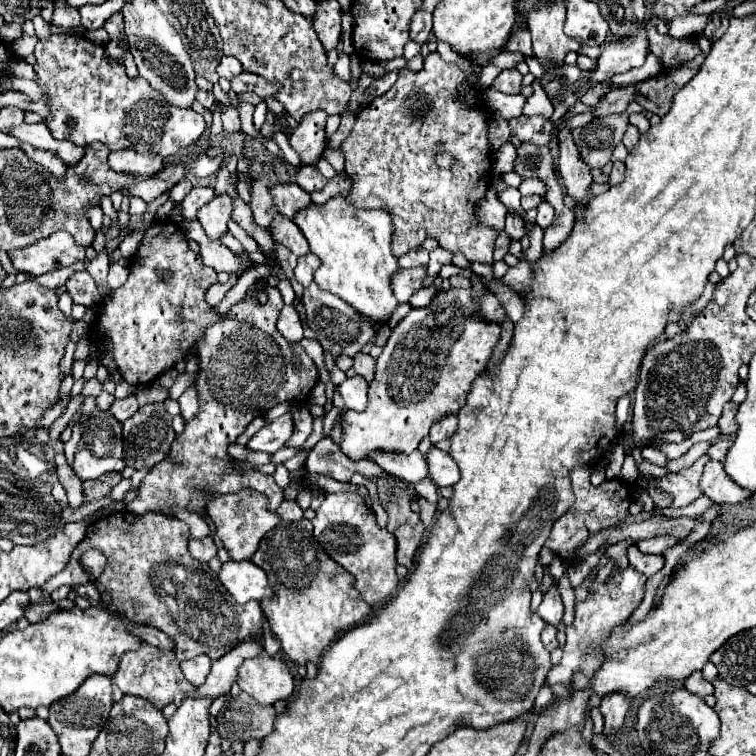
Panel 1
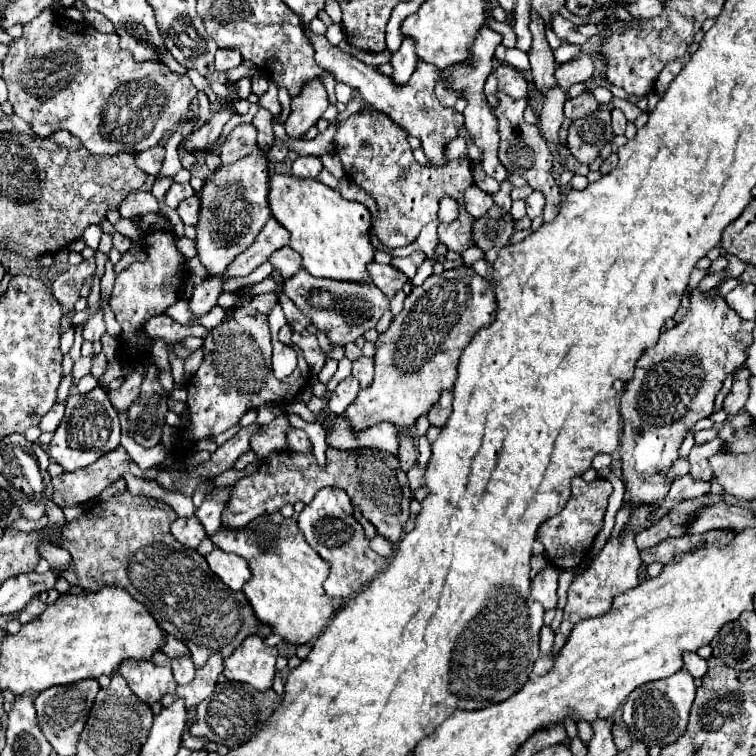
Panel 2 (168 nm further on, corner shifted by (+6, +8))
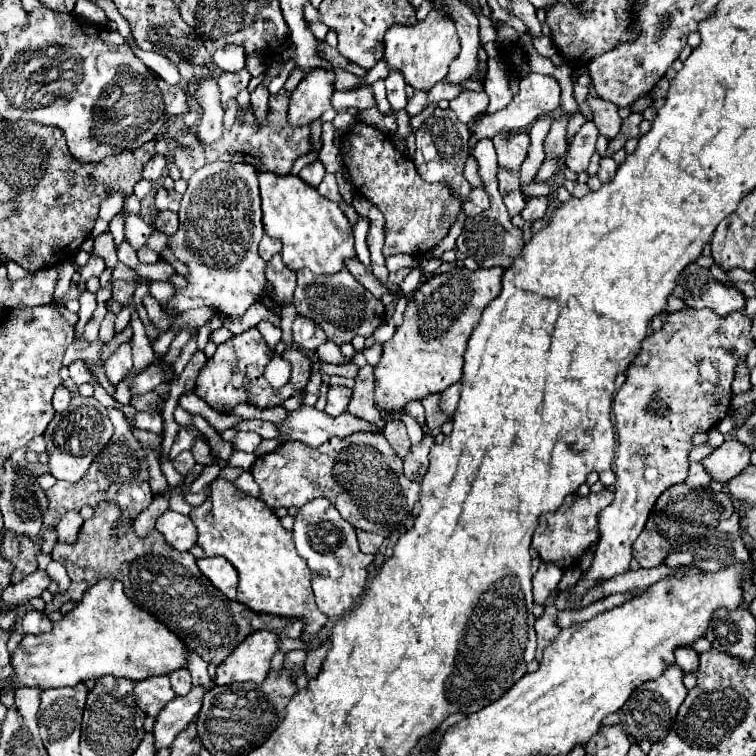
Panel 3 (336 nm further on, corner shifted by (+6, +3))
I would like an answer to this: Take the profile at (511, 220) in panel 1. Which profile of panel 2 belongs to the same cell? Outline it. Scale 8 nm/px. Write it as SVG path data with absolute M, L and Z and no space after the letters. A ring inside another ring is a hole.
M504 181L500 185L500 189L494 193L494 203L498 207L502 207L506 213L510 211L510 205L512 205L512 199L510 199L510 191L512 191L512 185L508 181Z

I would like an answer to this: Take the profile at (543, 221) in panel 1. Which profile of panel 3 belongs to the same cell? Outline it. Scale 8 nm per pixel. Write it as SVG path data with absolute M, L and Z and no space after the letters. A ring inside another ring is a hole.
M528 198L528 202L526 202L526 208L522 210L522 218L524 218L526 222L540 220L540 218L544 216L546 208L548 208L548 202L546 202L546 198Z

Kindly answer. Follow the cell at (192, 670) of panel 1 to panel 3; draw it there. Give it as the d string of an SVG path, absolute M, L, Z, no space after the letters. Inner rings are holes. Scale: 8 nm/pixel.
M186 668L176 670L176 672L172 672L172 674L170 674L172 688L174 688L174 692L176 692L176 694L180 694L180 696L184 696L184 694L188 694L188 692L190 692L190 688L192 688L192 682L190 682L190 680L192 680L192 678L190 678L190 672L188 672Z

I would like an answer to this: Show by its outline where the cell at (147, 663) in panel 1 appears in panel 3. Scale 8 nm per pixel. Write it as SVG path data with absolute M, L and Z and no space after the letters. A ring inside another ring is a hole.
M151 676L140 682L134 682L134 698L138 708L142 708L148 716L158 716L162 708L174 698L174 690L170 688L168 676Z

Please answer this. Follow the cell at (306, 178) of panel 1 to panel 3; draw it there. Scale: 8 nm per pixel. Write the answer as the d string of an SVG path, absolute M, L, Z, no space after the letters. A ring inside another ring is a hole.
M316 160L316 162L308 164L298 176L300 176L306 184L310 184L310 186L316 188L316 186L322 182L322 178L324 178L324 166L322 166L320 160Z

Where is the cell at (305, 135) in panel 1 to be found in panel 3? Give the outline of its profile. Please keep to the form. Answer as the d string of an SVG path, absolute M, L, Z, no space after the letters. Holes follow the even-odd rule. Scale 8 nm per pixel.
M314 68L314 72L308 72L290 96L288 122L294 126L312 124L328 108L332 108L332 80L334 76L326 68Z

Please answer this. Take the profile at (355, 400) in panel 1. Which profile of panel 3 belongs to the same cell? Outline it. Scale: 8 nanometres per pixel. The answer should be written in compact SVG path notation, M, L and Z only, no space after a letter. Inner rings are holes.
M330 386L328 388L328 402L326 402L326 414L330 416L340 416L346 406L348 406L348 400L352 396L352 390L346 388L346 386Z

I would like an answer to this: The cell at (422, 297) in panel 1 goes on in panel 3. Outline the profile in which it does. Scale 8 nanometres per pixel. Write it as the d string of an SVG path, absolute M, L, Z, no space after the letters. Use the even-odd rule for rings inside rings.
M384 318L384 322L380 324L380 328L378 328L378 330L376 330L372 336L374 336L374 340L376 340L376 342L384 344L386 340L390 340L390 338L394 336L394 332L396 332L396 328L394 328L392 318Z

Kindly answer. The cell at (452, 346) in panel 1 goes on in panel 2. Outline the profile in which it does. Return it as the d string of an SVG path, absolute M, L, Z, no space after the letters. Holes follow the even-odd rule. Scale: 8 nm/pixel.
M462 265L428 277L420 287L412 287L404 309L392 319L388 331L376 339L376 373L372 385L360 389L356 401L344 411L344 417L356 431L382 421L396 425L400 431L414 427L418 417L432 409L444 389L454 389L456 367L464 347L494 317L494 289L472 267Z

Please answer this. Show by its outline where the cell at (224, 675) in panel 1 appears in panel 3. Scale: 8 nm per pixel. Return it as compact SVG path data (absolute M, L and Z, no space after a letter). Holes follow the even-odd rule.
M192 688L186 696L176 696L172 702L166 704L166 708L158 714L154 724L154 748L160 750L164 746L170 746L172 740L182 732L192 718L202 708L204 688Z

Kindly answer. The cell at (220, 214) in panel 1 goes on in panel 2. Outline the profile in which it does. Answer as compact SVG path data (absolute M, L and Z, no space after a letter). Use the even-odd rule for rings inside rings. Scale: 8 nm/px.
M192 195L192 197L184 199L178 205L178 215L184 221L184 225L196 225L196 219L200 217L200 197Z

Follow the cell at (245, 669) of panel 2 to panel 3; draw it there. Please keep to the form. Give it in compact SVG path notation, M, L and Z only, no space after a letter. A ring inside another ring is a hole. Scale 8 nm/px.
M260 630L252 632L224 664L218 664L214 684L232 684L232 682L256 682L260 684L270 670L272 654L278 652L280 638L276 632Z

